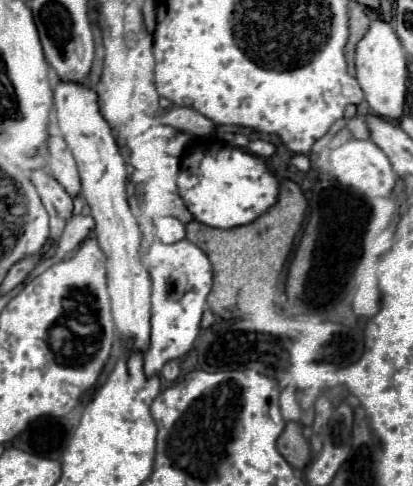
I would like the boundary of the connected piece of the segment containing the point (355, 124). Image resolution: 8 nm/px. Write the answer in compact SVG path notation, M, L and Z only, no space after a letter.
M353 117L353 119L349 119L349 121L347 121L347 127L349 127L349 131L353 133L355 139L369 139L367 125L365 125L365 121L363 121L361 117Z

